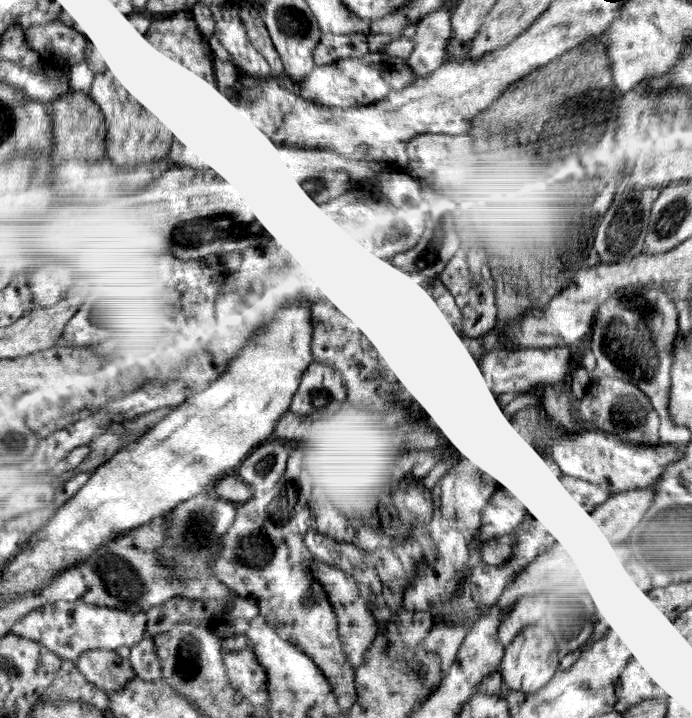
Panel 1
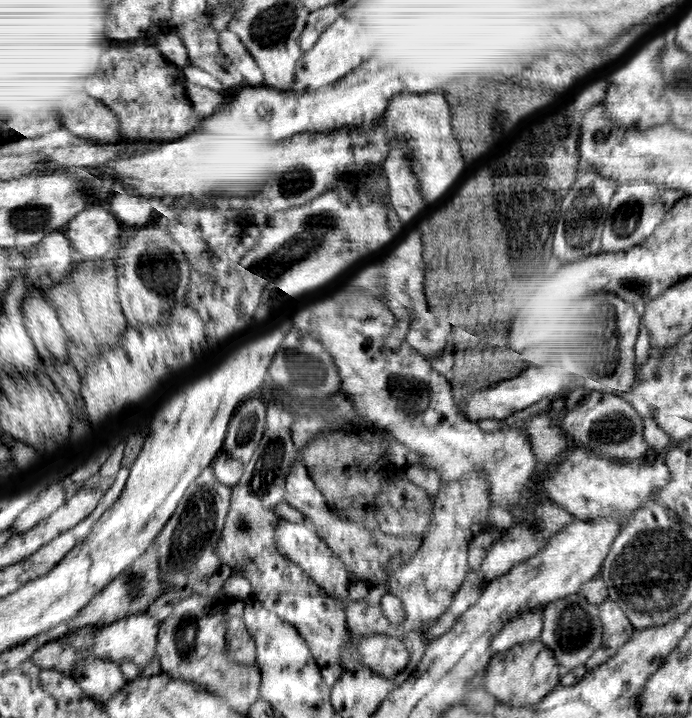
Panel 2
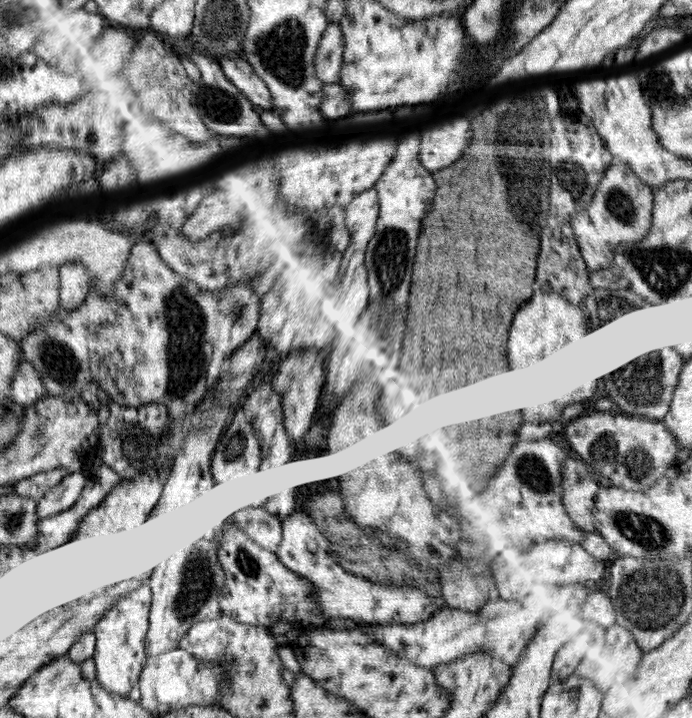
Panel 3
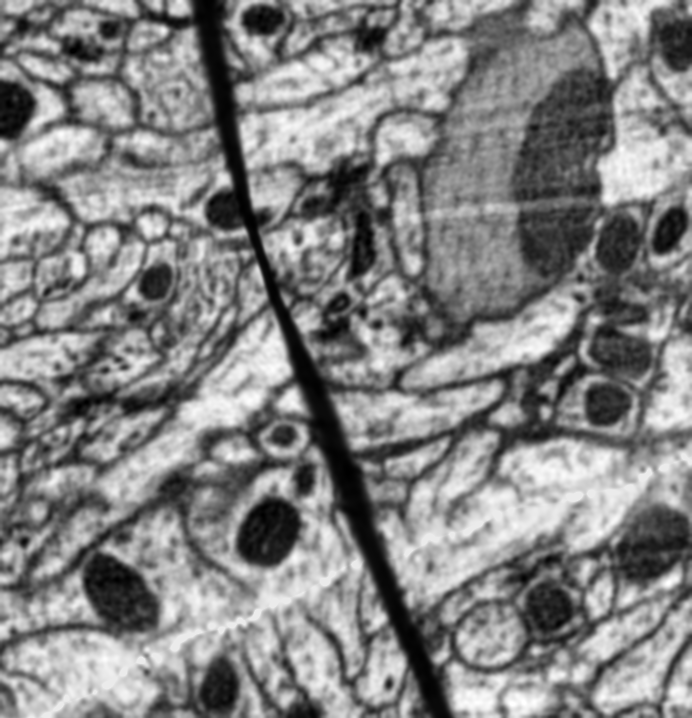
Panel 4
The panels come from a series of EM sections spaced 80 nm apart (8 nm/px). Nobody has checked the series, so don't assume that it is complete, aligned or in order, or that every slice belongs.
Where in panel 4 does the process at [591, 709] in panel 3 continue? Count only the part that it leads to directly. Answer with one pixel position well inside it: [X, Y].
[488, 637]

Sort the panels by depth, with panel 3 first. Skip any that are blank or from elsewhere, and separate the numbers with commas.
3, 2, 1, 4

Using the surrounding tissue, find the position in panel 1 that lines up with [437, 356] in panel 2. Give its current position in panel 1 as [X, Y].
[475, 319]

